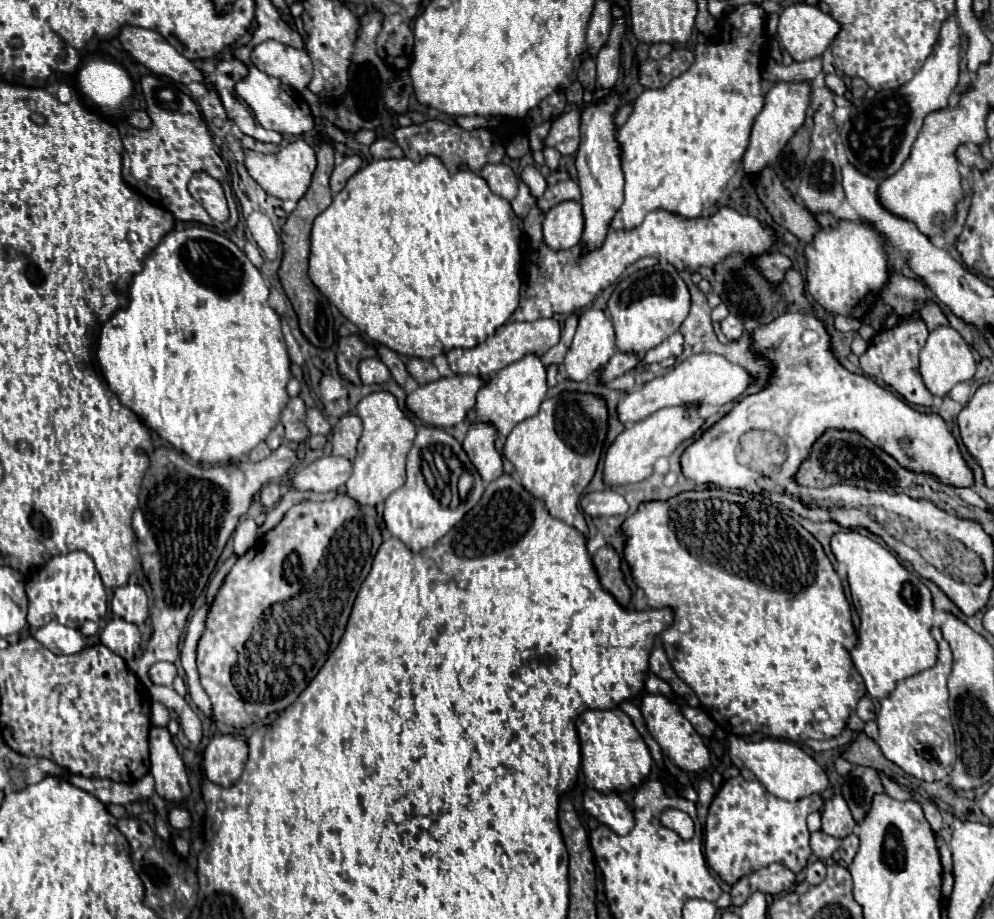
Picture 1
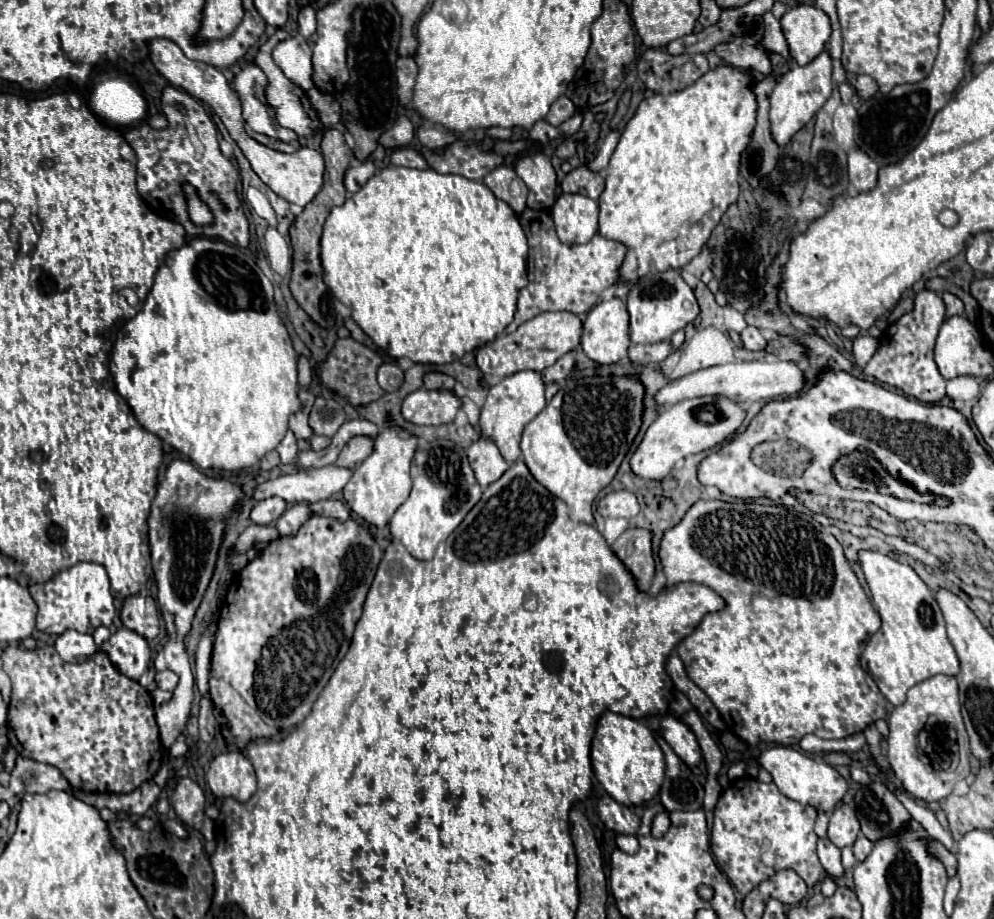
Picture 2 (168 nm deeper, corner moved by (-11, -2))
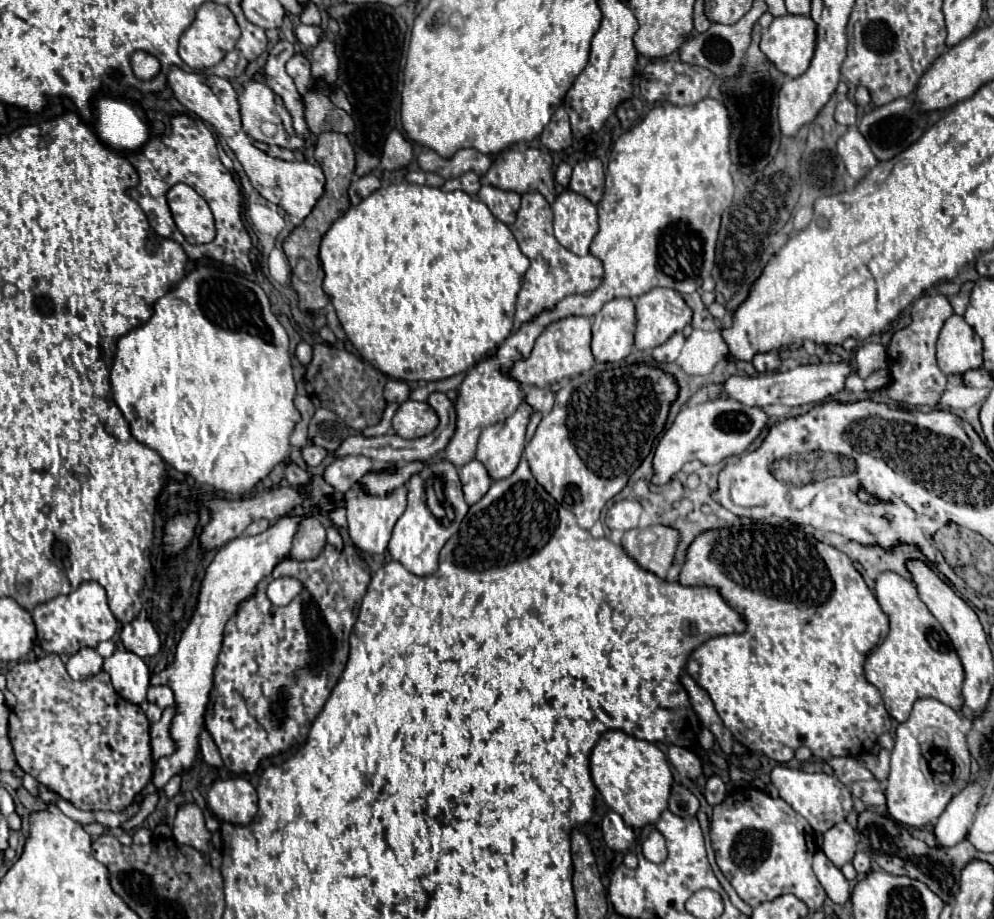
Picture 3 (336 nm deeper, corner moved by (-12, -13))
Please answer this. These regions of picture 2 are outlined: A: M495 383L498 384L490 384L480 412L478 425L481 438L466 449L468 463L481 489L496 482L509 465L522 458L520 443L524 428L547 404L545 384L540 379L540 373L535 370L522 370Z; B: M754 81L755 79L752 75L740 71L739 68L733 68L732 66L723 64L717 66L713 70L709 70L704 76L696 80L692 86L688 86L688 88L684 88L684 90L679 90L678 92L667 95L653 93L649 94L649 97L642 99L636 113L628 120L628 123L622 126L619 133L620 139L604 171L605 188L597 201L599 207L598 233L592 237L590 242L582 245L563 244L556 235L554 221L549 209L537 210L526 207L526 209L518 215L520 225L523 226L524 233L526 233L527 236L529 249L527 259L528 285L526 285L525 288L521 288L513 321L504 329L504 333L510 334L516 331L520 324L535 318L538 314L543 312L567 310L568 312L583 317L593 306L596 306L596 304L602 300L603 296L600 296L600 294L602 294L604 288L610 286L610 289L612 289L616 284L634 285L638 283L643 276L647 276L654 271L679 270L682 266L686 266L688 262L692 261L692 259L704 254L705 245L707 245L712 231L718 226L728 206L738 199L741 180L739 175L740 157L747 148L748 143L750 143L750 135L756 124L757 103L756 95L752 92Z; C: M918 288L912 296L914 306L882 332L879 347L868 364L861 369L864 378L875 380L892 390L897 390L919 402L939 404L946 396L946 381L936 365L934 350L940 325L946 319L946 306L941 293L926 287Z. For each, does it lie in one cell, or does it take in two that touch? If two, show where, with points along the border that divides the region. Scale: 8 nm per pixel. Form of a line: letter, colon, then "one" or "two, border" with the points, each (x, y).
A: two, border (481, 437), (484, 436), (489, 439), (497, 448), (499, 454), (509, 464)
B: two, border (597, 233), (618, 241), (626, 250), (617, 269), (617, 283)
C: one

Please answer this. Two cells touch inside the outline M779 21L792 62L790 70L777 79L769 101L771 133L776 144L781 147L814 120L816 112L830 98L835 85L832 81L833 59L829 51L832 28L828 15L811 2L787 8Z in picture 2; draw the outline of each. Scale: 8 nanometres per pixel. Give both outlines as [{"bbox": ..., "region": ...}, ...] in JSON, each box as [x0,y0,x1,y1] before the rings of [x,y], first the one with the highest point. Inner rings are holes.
[{"bbox":[779,2,830,66],"region":[[[812,2],[787,8],[779,21],[792,64],[804,66],[812,62],[829,45],[830,19]]]},{"bbox":[769,45,835,147],"region":[[[826,45],[824,51],[812,59],[812,62],[804,66],[792,64],[790,70],[777,79],[770,96],[769,119],[772,136],[779,147],[785,146],[794,134],[814,120],[818,109],[830,98],[835,86],[832,81],[832,63],[829,45]]]}]

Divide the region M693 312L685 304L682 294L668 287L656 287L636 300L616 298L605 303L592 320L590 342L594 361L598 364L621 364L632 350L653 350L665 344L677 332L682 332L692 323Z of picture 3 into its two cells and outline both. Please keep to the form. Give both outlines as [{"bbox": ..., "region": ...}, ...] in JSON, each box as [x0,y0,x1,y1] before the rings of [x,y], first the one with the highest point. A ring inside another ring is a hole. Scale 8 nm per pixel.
[{"bbox":[634,287,693,350],"region":[[[656,287],[634,300],[636,312],[636,328],[634,334],[634,349],[653,350],[665,344],[677,332],[682,332],[687,325],[692,323],[693,312],[685,304],[682,294],[668,287]]]},{"bbox":[590,298,636,364],"region":[[[616,298],[605,303],[592,320],[590,342],[598,364],[621,364],[634,349],[636,312],[634,300]]]}]

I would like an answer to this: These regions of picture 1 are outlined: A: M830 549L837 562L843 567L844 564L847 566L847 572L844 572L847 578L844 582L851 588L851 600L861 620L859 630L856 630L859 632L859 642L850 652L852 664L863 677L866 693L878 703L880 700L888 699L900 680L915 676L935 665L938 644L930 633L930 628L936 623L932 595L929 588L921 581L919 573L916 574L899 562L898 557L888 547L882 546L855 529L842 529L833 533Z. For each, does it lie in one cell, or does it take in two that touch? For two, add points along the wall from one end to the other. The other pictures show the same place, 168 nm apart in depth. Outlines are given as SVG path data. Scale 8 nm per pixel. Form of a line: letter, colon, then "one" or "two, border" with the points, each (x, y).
A: one

